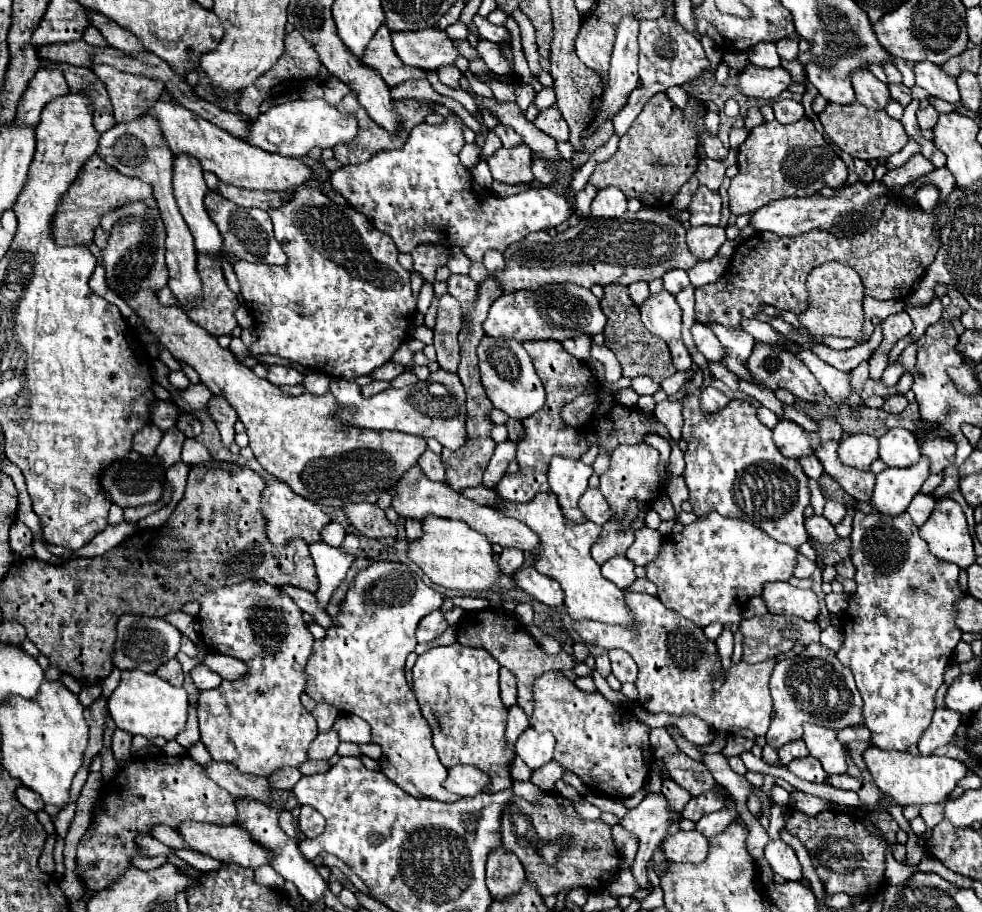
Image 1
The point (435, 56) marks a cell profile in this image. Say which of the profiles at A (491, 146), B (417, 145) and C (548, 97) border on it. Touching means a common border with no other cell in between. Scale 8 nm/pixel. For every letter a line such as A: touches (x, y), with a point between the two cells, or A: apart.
A: apart
B: apart
C: apart

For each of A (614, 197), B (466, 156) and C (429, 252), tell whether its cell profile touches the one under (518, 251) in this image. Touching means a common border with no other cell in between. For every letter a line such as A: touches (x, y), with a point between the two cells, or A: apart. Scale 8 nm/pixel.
A: touches (609, 218)
B: apart
C: apart

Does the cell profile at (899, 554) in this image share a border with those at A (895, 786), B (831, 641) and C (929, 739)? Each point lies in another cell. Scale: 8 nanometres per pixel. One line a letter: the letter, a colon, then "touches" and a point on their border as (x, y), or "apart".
A: touches (887, 749)
B: touches (842, 639)
C: touches (926, 726)

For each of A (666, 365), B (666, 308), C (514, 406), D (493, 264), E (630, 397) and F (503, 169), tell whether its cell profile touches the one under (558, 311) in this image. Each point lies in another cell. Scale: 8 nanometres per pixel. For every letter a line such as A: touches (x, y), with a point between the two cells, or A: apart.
A: touches (604, 315)
B: apart
C: touches (503, 339)
D: apart
E: apart
F: apart

